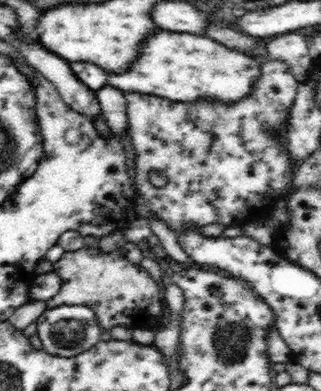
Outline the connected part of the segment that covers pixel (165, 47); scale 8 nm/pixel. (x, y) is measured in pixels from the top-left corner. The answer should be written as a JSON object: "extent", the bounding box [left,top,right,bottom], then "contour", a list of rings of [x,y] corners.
{"extent":[108,28,261,104],"contour":[[[162,28],[155,30],[152,37],[148,37],[142,43],[142,52],[132,63],[132,67],[120,73],[110,72],[108,74],[108,86],[123,92],[146,93],[170,101],[193,102],[206,98],[206,100],[216,100],[216,102],[229,104],[249,94],[254,82],[259,78],[261,60],[255,57],[229,49],[209,37],[201,37],[194,33],[174,33]]]}

